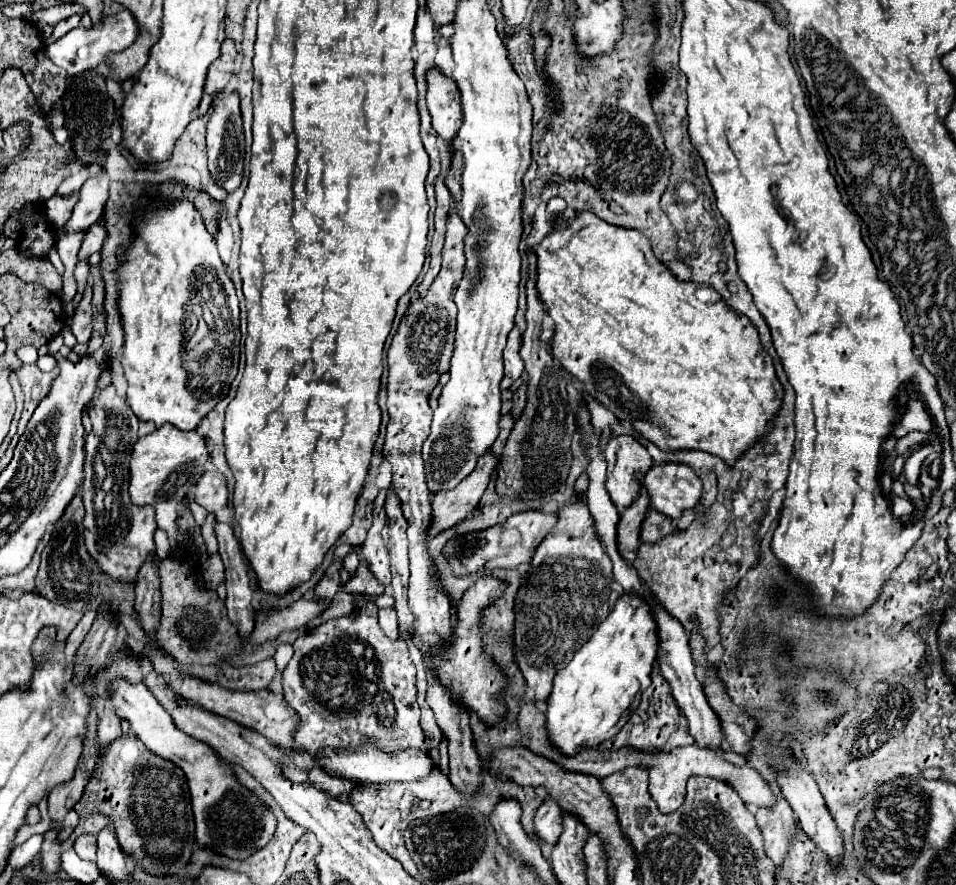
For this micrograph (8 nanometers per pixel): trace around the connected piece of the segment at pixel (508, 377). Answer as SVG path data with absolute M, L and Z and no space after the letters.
M514 328L504 348L504 378L500 382L500 390L508 390L518 380L522 370L524 370L524 364L520 358L520 332L518 328Z

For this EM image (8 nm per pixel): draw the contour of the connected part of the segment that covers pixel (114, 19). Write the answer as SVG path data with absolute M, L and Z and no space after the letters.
M122 10L114 16L108 16L108 18L102 18L100 24L94 24L92 28L74 28L70 30L68 34L64 34L60 40L56 40L54 44L50 44L46 48L46 54L48 58L58 66L58 68L64 68L70 76L76 76L84 70L90 70L90 68L96 68L106 54L112 54L112 52L122 52L124 48L132 46L138 38L138 22L136 18L130 14L130 10Z

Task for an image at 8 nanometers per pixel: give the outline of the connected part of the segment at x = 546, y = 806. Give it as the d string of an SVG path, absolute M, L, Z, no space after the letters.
M546 798L540 808L534 814L534 830L542 844L548 844L552 848L558 842L558 836L562 834L562 810L558 808L554 798Z

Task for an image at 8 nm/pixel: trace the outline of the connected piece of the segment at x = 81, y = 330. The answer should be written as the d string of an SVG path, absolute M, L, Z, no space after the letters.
M88 278L88 290L84 292L84 296L82 296L82 300L76 308L74 320L68 322L68 326L74 332L78 342L88 342L90 336L92 336L92 326L90 326L90 322L92 322L92 304L90 304L90 300L92 300L92 278Z

